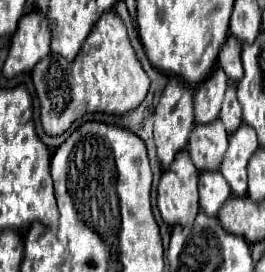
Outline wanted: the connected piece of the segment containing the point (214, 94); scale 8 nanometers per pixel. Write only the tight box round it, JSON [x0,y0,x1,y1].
[194,67,228,123]

